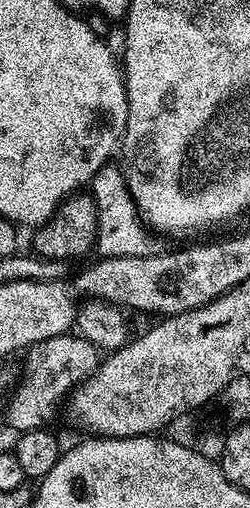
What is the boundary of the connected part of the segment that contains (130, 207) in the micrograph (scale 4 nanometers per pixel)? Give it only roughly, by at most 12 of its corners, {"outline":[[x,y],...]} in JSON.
{"outline":[[120,167],[101,168],[98,257],[157,256]]}

